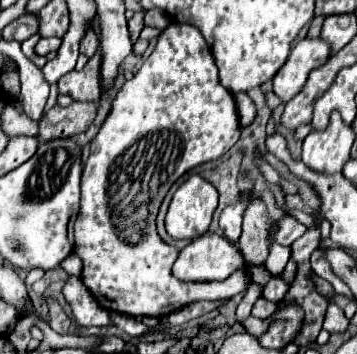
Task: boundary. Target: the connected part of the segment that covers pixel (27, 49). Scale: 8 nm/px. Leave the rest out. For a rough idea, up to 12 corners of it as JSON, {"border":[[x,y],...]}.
{"border":[[30,36],[22,42],[22,52],[36,64],[46,64],[44,56],[34,52],[34,46],[38,44],[40,36]]}

